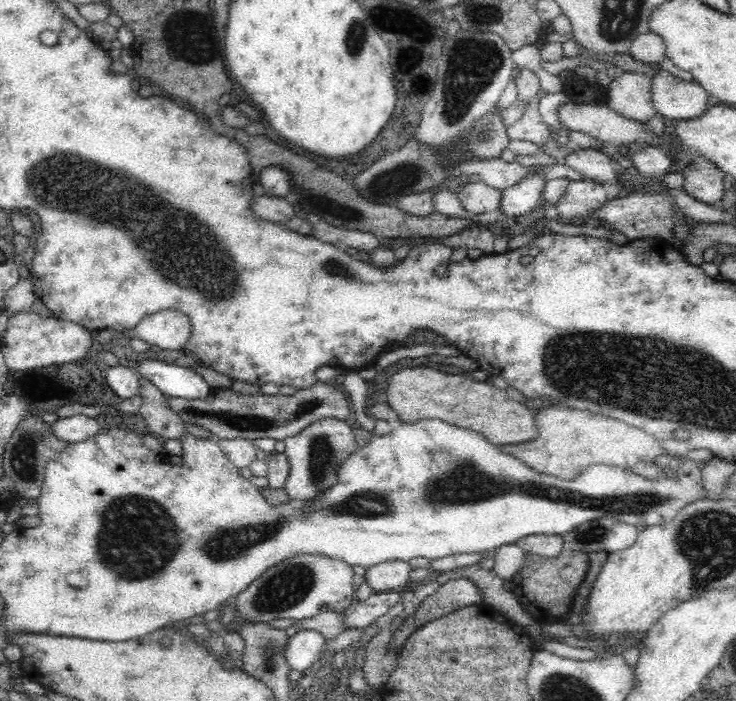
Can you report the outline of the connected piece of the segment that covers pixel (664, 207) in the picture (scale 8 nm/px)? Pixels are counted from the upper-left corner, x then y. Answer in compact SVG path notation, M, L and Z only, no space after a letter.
M663 190L656 193L633 193L624 198L618 197L592 210L588 217L592 216L600 222L608 222L610 226L614 226L614 232L624 234L628 242L639 240L640 237L654 237L654 239L660 237L661 240L668 241L674 248L679 249L683 242L676 239L672 231L672 228L678 226L680 222L678 213L676 201L672 199L670 191Z

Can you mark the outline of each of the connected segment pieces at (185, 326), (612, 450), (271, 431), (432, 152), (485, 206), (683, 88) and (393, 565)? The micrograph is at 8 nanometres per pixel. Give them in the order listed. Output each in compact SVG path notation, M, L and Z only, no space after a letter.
M160 310L142 317L132 334L162 350L182 349L190 336L190 319L177 310Z
M553 405L535 411L535 425L538 436L534 440L502 446L502 452L520 459L526 467L542 476L552 476L560 480L575 480L583 469L594 464L620 466L633 470L638 462L655 463L656 456L667 454L650 434L638 428L622 424L620 420L604 418L600 414L582 412L574 408Z
M319 380L310 388L297 389L289 397L279 392L274 395L264 393L244 395L235 393L231 387L214 387L205 399L188 400L168 397L168 405L182 421L201 426L215 439L240 437L250 440L258 440L258 438L285 440L286 437L295 435L315 420L334 417L344 421L350 414L346 392L336 389L335 383Z
M498 110L496 114L486 112L483 116L476 117L471 122L471 128L462 132L458 140L452 140L450 144L442 146L426 145L419 138L412 138L404 148L384 156L354 180L358 195L362 195L366 202L394 206L405 196L438 190L440 184L450 177L448 172L462 166L468 160L498 160L510 144L510 138L506 138L506 127L502 124L502 117Z
M484 181L468 183L457 195L462 206L475 214L494 212L501 204L501 192Z
M657 71L652 79L651 97L655 110L669 119L699 117L712 104L708 92L700 84L676 78L665 71Z
M386 560L365 570L365 580L375 593L387 593L410 584L411 567L405 560Z

